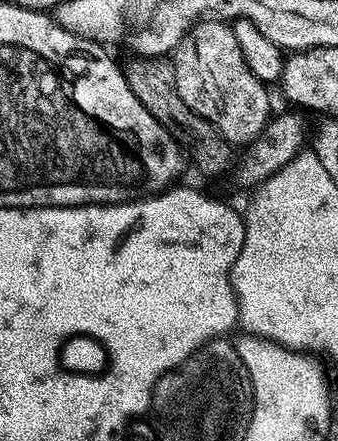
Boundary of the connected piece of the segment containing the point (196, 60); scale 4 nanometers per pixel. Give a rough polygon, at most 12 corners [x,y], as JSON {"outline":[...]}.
{"outline":[[230,22],[175,46],[175,88],[232,145],[259,138],[269,87]]}

